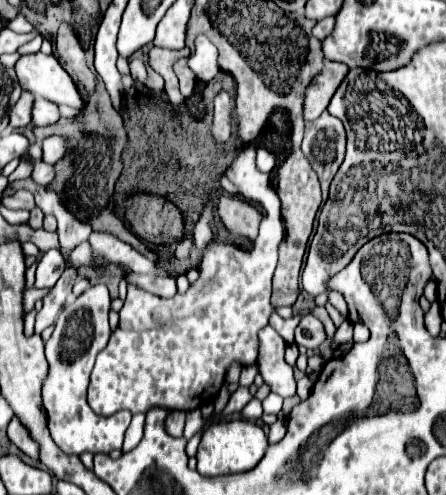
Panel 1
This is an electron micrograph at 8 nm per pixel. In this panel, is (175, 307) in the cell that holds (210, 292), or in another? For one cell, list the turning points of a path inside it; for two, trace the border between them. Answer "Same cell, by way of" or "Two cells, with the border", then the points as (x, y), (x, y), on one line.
Same cell, by way of (182, 313)

